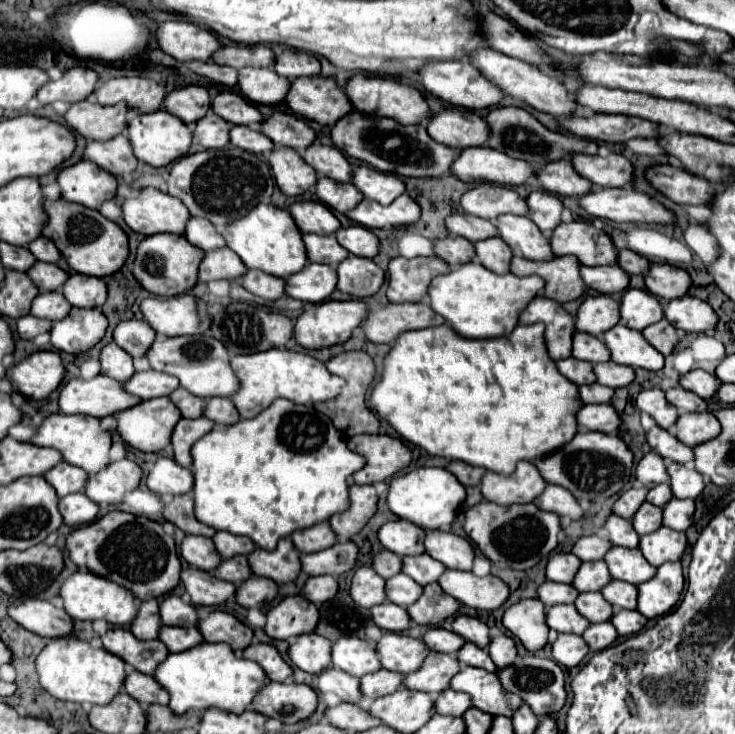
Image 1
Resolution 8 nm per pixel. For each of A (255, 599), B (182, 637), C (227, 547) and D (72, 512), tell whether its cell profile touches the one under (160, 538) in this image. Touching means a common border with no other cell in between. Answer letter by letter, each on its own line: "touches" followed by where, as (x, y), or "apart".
A: apart
B: apart
C: apart
D: touches (87, 524)

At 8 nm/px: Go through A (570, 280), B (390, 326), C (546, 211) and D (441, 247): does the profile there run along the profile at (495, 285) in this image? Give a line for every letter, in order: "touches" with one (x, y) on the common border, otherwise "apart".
A: touches (531, 275)
B: touches (437, 312)
C: apart
D: touches (463, 263)

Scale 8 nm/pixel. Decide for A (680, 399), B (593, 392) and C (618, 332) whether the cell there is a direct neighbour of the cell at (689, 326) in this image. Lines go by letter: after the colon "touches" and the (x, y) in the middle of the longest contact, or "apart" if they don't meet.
A: apart
B: apart
C: apart

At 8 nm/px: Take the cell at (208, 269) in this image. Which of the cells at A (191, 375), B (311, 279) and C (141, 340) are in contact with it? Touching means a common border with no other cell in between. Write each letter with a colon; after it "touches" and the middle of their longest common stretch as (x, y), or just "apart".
A: apart
B: apart
C: apart

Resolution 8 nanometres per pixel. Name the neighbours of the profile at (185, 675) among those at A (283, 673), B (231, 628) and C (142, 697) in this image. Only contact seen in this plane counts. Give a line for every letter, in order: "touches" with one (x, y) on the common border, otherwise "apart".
A: touches (255, 662)
B: touches (224, 642)
C: touches (163, 688)

